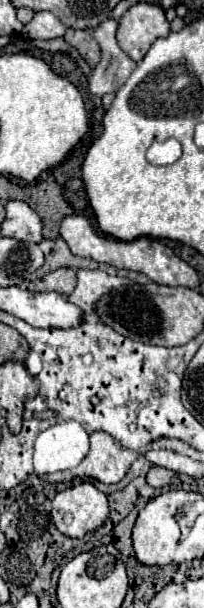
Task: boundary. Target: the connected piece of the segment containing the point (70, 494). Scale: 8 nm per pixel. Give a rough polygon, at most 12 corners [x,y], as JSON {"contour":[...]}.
{"contour":[[82,481],[54,497],[62,535],[80,539],[104,525],[108,499]]}

